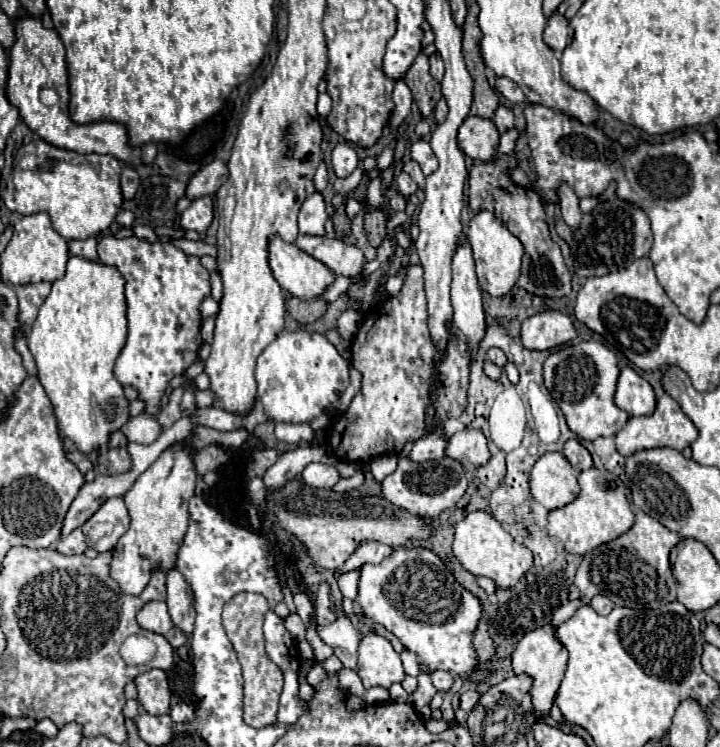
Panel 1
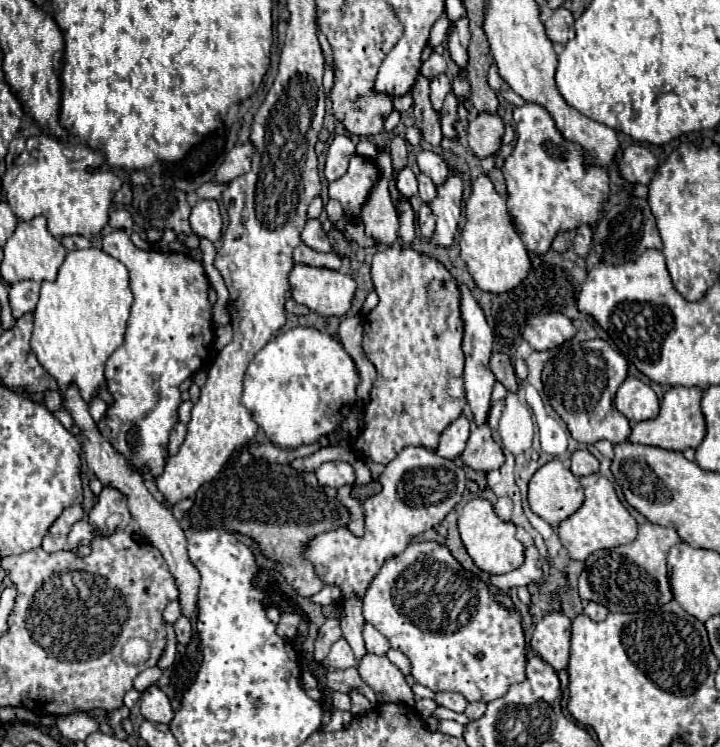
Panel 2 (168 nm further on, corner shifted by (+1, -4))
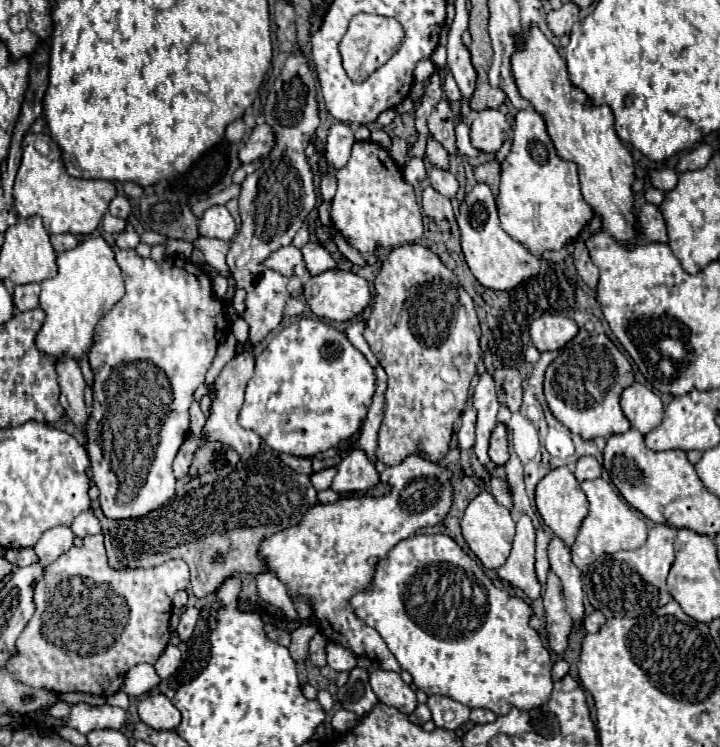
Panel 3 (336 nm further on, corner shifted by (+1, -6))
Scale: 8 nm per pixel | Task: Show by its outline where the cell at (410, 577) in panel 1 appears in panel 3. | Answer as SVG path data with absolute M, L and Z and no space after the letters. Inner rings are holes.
M414 534L402 542L398 542L384 560L378 562L376 566L376 574L370 582L370 586L366 590L362 590L360 594L350 598L350 606L354 608L354 614L366 622L368 626L376 628L380 632L380 636L384 638L384 642L388 644L390 652L396 656L396 660L400 662L402 670L410 672L414 678L414 684L424 690L428 696L432 694L446 694L452 696L456 702L468 706L468 708L486 708L492 710L496 716L504 716L508 714L512 708L518 710L532 710L532 708L540 708L550 700L552 694L552 658L548 648L542 644L538 632L534 628L530 628L530 618L534 616L534 610L530 608L530 604L526 604L526 600L518 598L518 596L510 596L506 590L500 590L492 584L490 578L486 578L484 570L478 566L476 560L472 560L450 536L446 534Z

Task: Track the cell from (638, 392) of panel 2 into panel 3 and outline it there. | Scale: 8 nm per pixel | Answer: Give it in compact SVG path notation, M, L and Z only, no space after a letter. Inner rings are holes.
M634 382L622 392L622 412L630 420L634 428L638 428L642 434L648 434L652 428L656 428L664 418L664 406L662 400L644 384Z

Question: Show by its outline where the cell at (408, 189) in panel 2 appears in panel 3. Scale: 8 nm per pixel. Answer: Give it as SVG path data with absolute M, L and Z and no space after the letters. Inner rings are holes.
M406 158L406 162L404 162L404 168L402 168L402 172L404 172L404 180L408 182L408 184L412 184L414 188L418 188L422 182L424 182L424 178L426 178L426 164L424 164L424 158Z

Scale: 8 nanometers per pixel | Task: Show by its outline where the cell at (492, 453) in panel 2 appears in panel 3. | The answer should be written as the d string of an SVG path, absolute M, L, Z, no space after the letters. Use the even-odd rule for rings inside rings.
M498 424L492 432L490 438L490 458L496 462L496 466L504 466L510 458L508 454L508 434L506 434L506 426Z

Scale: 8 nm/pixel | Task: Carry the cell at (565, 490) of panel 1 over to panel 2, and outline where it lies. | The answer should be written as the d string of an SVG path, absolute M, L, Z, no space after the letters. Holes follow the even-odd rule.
M554 458L532 476L528 502L534 514L550 526L558 526L582 506L584 492L578 478L558 458Z

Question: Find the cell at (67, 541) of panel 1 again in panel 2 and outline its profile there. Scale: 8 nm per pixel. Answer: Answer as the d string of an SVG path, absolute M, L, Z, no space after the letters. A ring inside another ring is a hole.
M84 518L84 520L80 520L80 522L76 522L76 524L72 526L72 530L70 530L70 534L68 534L68 544L70 544L70 548L74 550L74 548L78 548L78 546L88 546L88 544L92 542L92 538L94 538L92 526L90 526L88 520Z

